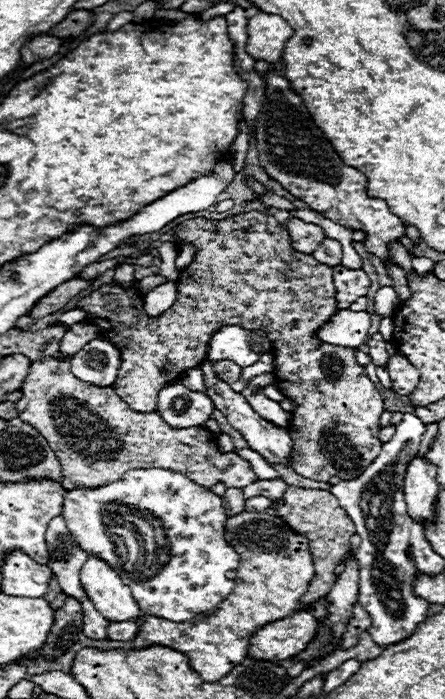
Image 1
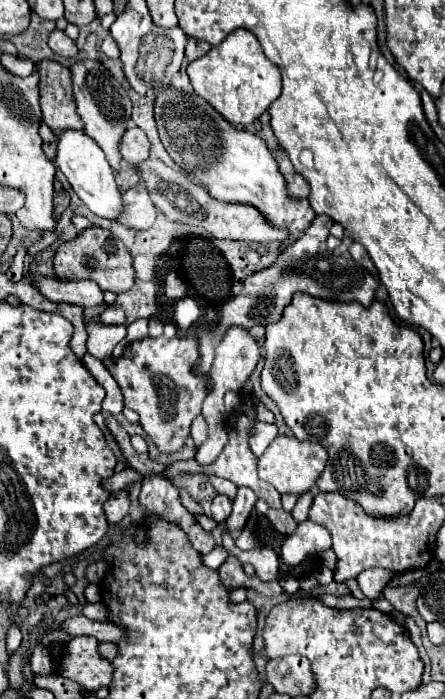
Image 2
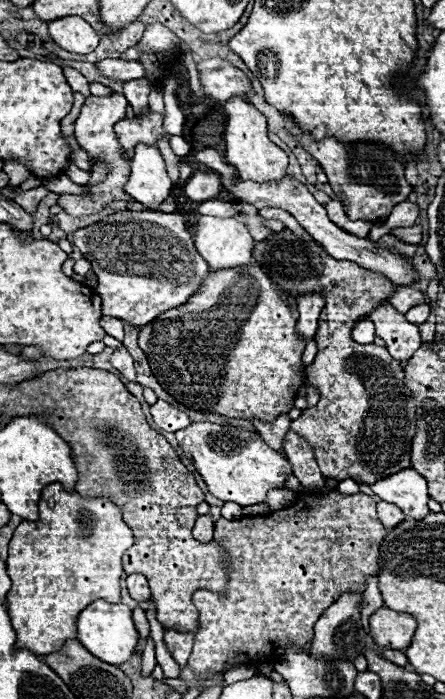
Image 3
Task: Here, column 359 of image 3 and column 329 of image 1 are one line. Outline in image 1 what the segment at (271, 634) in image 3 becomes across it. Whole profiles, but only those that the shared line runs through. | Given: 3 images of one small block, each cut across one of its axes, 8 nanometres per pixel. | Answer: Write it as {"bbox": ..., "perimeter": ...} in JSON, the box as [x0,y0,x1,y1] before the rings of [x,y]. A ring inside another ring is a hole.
{"bbox":[270,486,354,610],"perimeter":[[[288,486],[282,500],[272,502],[270,508],[274,508],[278,518],[286,520],[292,532],[308,538],[308,552],[312,554],[312,562],[314,562],[314,578],[306,594],[300,598],[300,610],[308,610],[316,600],[324,598],[338,580],[334,570],[344,558],[344,554],[350,550],[350,536],[354,534],[354,524],[352,520],[348,520],[348,514],[344,512],[344,508],[340,508],[338,500],[326,490]]]}

